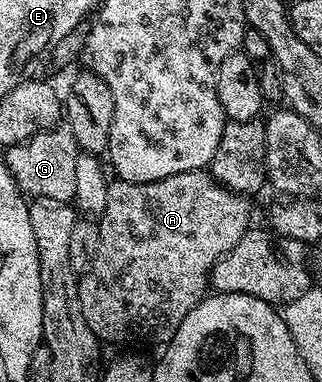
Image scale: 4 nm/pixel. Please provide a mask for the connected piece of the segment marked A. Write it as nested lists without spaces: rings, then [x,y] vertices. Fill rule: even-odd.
[[[207,169],[178,172],[174,176],[166,176],[162,180],[153,182],[122,182],[109,181],[106,192],[106,208],[98,219],[100,227],[100,249],[92,258],[92,267],[78,278],[78,300],[82,304],[82,316],[86,324],[96,334],[97,339],[109,338],[112,342],[161,342],[167,344],[172,341],[174,332],[182,320],[186,320],[188,313],[205,297],[210,286],[210,271],[218,259],[224,258],[238,240],[242,240],[244,233],[250,229],[248,217],[252,210],[248,207],[249,199],[242,194],[235,194],[220,185]]]

